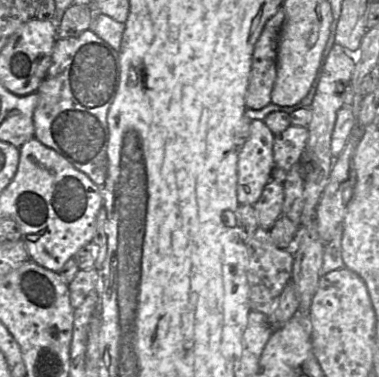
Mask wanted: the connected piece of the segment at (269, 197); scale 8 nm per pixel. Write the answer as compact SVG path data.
M270 179L265 185L260 198L252 206L257 214L260 228L270 230L282 215L284 201L283 183Z

